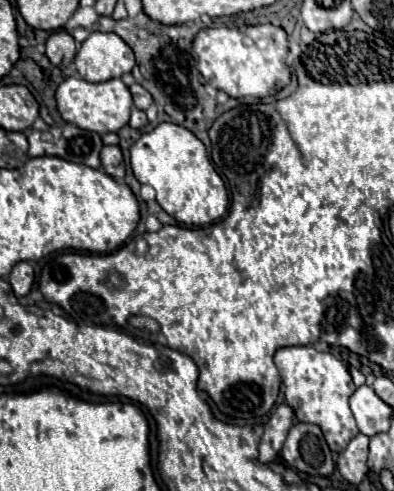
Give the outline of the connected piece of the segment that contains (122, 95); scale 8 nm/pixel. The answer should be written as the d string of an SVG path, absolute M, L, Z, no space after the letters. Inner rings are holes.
M67 77L59 83L55 91L55 99L57 99L57 111L63 117L63 121L73 123L87 131L95 131L99 135L109 131L119 131L121 127L125 127L129 123L129 113L133 107L131 93L121 79L89 83L81 77Z

